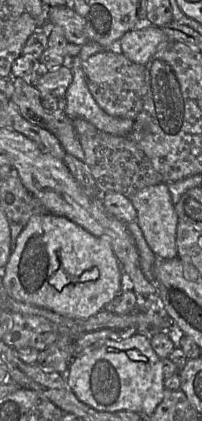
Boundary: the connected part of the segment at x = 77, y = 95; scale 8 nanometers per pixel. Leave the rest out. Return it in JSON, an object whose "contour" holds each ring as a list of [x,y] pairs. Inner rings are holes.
{"contour":[[[87,41],[81,45],[80,53],[74,57],[75,61],[68,60],[73,79],[64,95],[67,101],[64,114],[70,119],[83,118],[106,133],[128,136],[132,131],[134,120],[110,116],[97,104],[87,86],[80,64],[81,61],[103,49],[98,43]]]}

